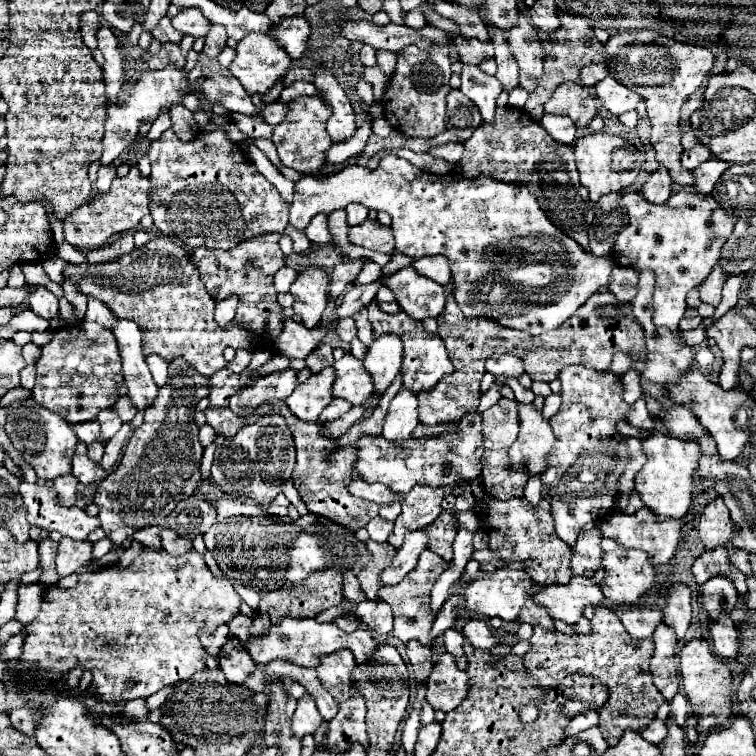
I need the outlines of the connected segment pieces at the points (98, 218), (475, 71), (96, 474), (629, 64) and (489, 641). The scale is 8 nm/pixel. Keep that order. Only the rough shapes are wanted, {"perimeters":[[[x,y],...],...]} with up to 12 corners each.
{"perimeters":[[[137,166],[65,220],[65,240],[99,248],[149,214]],[[475,64],[461,72],[461,92],[493,122],[501,84]],[[77,444],[71,458],[73,476],[81,484],[101,482],[107,472]],[[613,34],[605,64],[641,94],[651,144],[677,184],[681,106],[707,84],[711,48]],[[469,620],[463,634],[477,648],[497,646],[497,634],[485,620]]]}

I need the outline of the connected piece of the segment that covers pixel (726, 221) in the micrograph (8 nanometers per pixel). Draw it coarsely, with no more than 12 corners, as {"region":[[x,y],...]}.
{"region":[[709,194],[629,214],[619,266],[653,270],[653,324],[679,330],[685,294],[717,264],[733,216]]}

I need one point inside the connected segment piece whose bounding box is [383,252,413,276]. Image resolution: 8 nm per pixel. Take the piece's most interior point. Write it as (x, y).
(398, 260)

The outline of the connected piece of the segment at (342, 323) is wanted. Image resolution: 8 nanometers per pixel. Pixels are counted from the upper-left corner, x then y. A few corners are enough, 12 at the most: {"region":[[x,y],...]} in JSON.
{"region":[[341,318],[337,334],[343,342],[351,342],[357,336],[353,318]]}

